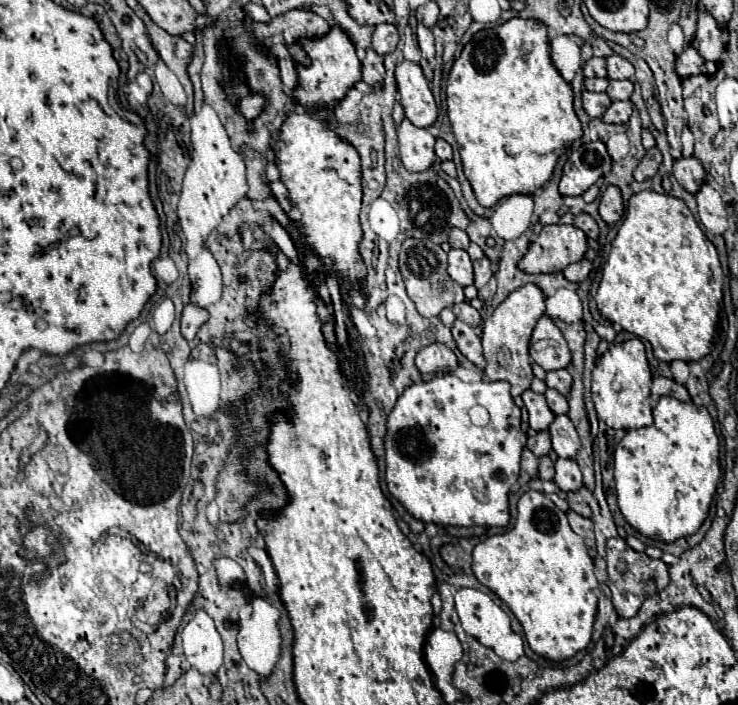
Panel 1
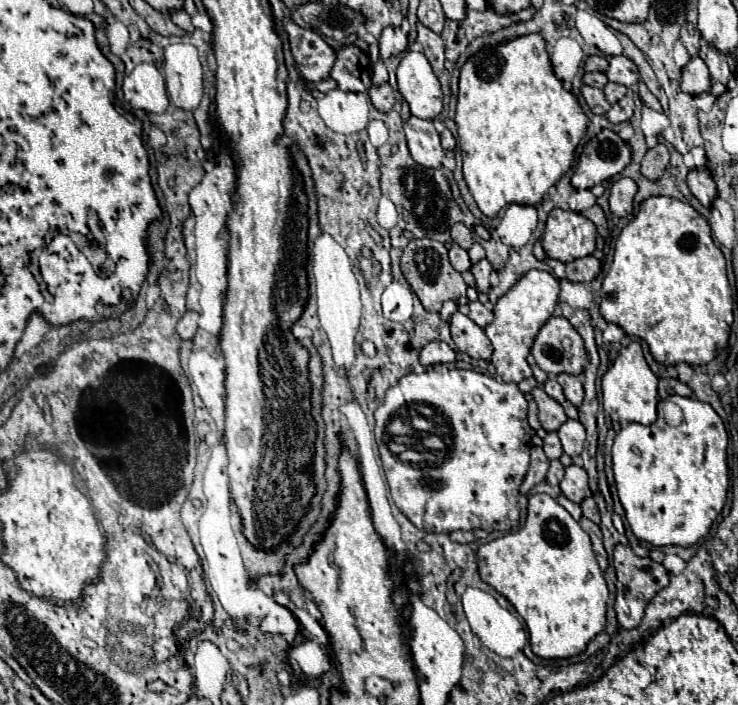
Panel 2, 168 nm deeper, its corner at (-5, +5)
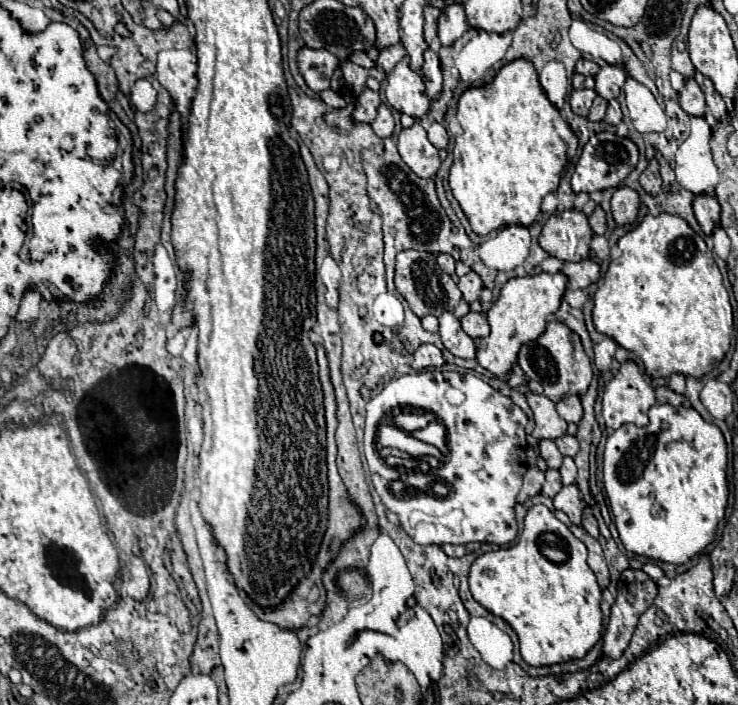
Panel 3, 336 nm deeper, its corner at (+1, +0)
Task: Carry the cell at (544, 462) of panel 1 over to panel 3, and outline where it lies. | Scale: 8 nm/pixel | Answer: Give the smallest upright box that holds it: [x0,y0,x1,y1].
[544,469,562,497]

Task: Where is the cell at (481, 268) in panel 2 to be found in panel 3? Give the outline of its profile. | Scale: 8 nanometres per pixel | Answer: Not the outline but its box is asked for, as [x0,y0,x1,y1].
[458,271,482,303]

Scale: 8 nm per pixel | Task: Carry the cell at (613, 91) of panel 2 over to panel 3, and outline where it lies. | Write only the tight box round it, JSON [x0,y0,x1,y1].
[588,95,608,121]

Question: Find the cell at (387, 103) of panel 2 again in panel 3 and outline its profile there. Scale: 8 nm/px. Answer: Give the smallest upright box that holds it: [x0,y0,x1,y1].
[372,103,394,137]

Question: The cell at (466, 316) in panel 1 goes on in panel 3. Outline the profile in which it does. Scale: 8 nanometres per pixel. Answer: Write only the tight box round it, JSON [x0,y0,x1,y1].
[460,311,490,339]

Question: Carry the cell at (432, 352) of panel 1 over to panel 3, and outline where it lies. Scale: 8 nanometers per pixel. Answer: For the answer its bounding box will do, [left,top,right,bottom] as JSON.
[412,345,444,369]

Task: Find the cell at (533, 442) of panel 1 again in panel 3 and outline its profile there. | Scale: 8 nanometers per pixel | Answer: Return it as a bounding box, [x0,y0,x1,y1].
[538,441,562,469]

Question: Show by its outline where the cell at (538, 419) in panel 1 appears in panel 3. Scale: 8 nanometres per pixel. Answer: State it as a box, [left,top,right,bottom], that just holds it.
[526,393,566,439]

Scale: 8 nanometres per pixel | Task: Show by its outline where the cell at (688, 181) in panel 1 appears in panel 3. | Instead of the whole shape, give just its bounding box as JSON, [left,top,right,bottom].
[694,195,720,235]

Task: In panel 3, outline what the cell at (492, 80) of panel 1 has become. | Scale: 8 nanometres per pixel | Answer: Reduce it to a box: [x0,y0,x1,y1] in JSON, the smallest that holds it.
[450,57,578,235]

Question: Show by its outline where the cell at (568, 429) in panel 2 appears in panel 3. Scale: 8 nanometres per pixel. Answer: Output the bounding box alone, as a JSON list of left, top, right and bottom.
[556,435,578,457]

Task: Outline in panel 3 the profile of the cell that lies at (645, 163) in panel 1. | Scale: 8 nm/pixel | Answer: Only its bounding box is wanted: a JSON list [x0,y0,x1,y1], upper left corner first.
[640,159,662,195]

